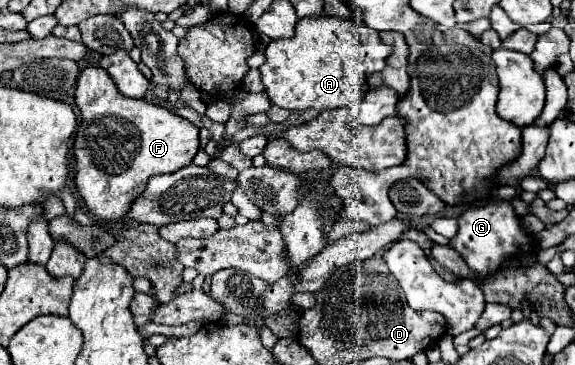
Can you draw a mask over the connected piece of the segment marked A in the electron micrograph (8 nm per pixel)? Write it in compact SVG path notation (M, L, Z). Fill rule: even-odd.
M334 16L322 18L302 18L296 24L296 36L290 40L272 40L266 50L266 62L260 66L262 84L272 104L288 110L328 110L354 106L366 94L366 78L374 72L380 72L386 66L386 56L392 52L392 46L386 46L376 30L370 30L366 24L356 24L352 20L342 20Z

